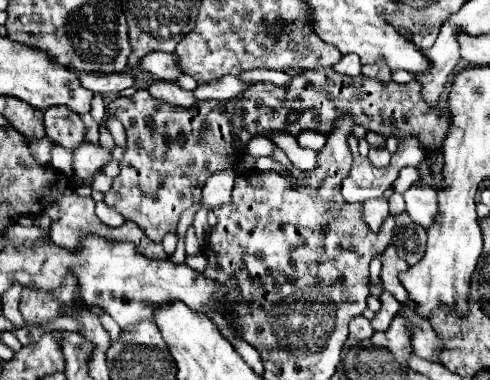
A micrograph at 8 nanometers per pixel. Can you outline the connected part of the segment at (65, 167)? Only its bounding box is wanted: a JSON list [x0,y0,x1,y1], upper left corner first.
[52,146,72,178]

